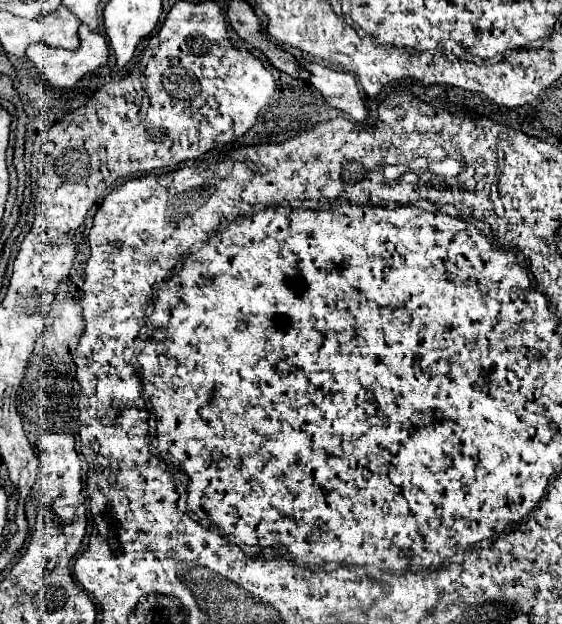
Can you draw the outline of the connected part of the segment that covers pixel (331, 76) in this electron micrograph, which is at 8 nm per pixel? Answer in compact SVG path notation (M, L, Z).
M315 65L309 81L323 95L327 105L347 113L355 121L367 119L369 111L365 107L365 99L361 97L357 81L351 73L341 73L323 65Z

